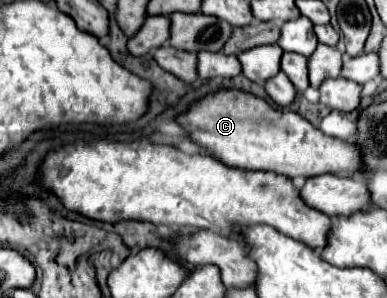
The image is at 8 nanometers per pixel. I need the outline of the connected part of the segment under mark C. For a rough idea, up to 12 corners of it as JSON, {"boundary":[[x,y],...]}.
{"boundary":[[222,88],[176,116],[232,168],[354,172],[360,152],[292,110]]}

